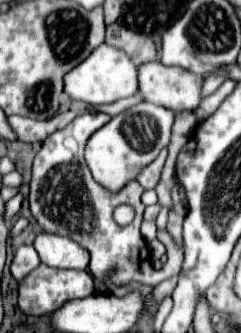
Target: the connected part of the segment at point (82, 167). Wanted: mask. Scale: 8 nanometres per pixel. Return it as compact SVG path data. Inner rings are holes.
M83 114L75 118L67 128L51 134L41 150L37 152L31 168L31 182L29 182L29 206L31 214L35 216L37 224L43 228L43 232L51 232L57 236L67 236L79 246L83 246L91 254L89 272L93 278L103 280L111 278L113 284L125 286L129 282L139 282L147 286L157 286L175 275L181 270L183 252L177 246L177 242L171 238L167 230L157 230L157 238L167 248L167 262L160 270L151 266L151 258L147 254L147 244L139 232L141 220L143 220L143 202L141 194L145 192L139 182L129 182L125 190L117 194L109 194L103 186L99 186L83 158L83 148L93 132L97 132L101 126L105 126L111 120L109 114ZM119 204L131 204L135 208L135 220L133 224L119 228L113 220L113 210Z

